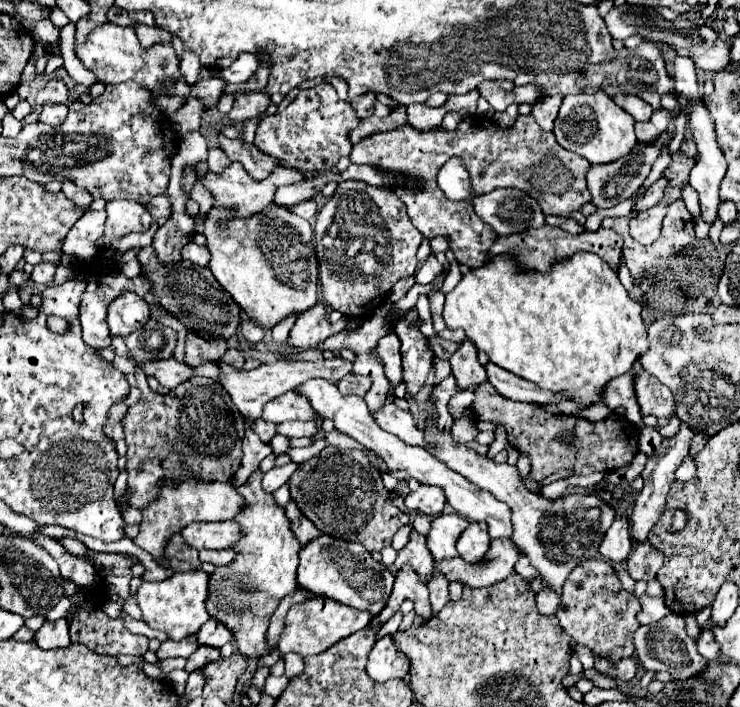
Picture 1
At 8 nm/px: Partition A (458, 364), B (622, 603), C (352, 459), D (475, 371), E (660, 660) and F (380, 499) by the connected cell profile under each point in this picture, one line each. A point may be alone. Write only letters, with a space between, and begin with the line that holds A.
A D
B
C F
E

